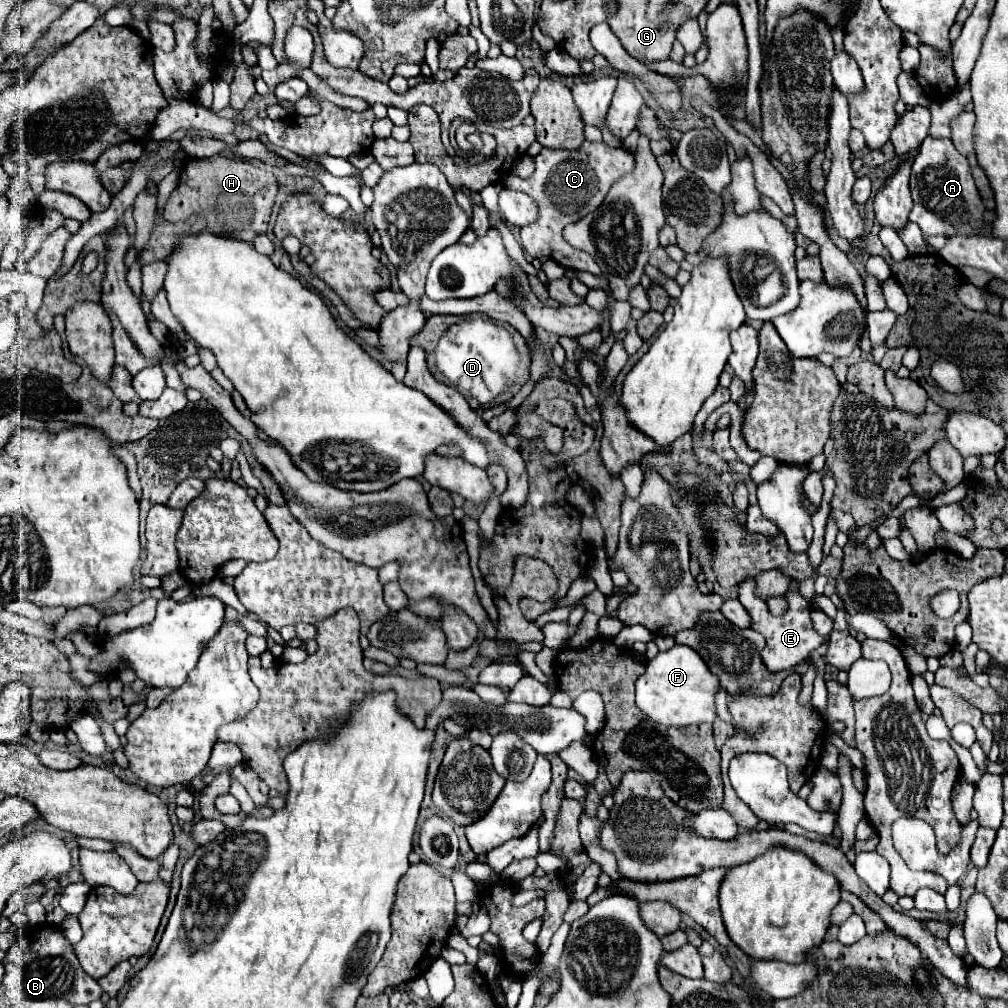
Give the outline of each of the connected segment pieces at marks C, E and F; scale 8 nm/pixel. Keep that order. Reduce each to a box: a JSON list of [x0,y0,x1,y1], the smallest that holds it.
[[506,141,634,277],[738,577,828,671],[636,645,718,727]]

